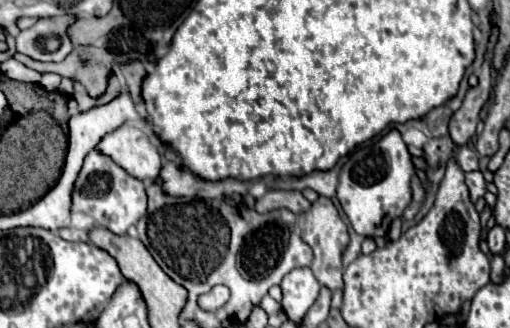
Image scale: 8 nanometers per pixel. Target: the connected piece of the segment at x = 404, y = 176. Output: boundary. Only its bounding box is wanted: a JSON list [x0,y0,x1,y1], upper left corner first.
[337,130,415,236]

